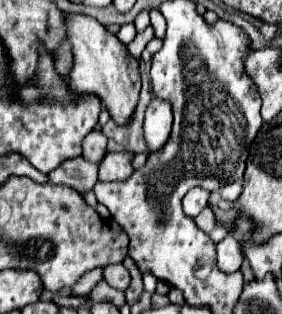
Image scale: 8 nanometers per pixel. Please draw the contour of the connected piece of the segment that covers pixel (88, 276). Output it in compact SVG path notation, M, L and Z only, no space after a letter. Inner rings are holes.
M96 268L96 270L92 270L92 272L87 272L72 288L69 292L70 296L82 296L84 294L89 293L93 287L102 280L102 276L100 276L100 272L102 272L102 268Z

